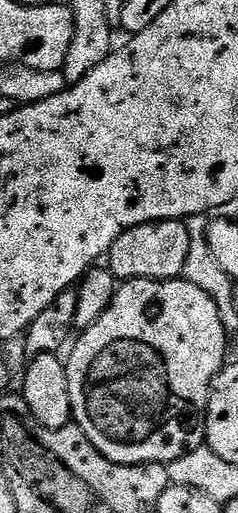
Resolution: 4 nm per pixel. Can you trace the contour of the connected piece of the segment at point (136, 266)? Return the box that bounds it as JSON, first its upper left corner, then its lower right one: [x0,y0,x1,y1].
[106,221,190,282]

